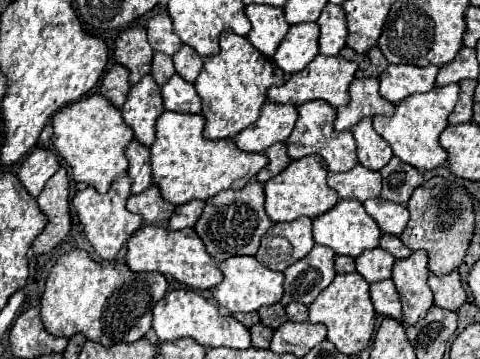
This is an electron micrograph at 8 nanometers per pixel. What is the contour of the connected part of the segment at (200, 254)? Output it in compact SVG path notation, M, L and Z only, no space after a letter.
M145 225L137 229L131 239L127 241L127 255L125 255L127 267L135 273L139 271L157 271L161 275L171 275L177 283L205 291L213 289L215 285L221 283L223 273L219 271L217 263L203 251L203 243L199 243L195 229L179 229L179 231L169 231L165 227L157 225Z

